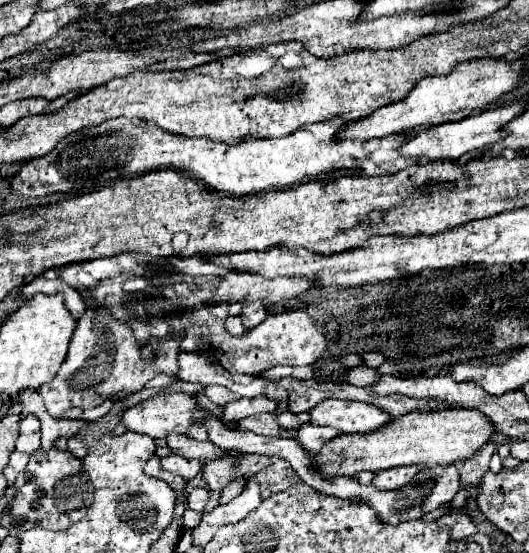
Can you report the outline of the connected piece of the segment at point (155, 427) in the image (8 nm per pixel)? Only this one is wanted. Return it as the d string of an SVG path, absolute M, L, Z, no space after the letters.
M165 393L125 409L121 425L127 431L159 439L169 433L185 433L199 419L201 413L195 411L195 403L189 393Z

